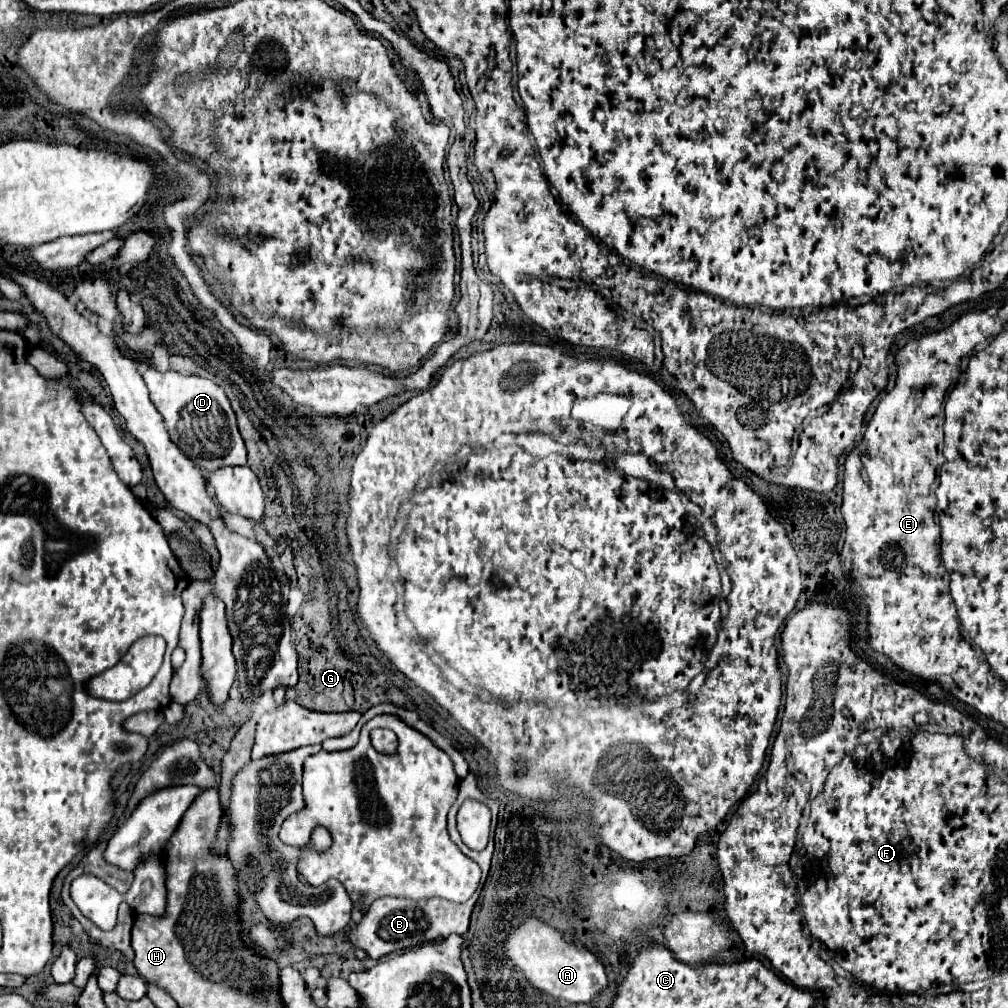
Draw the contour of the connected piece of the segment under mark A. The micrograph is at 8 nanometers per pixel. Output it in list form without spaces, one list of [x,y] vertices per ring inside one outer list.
[[[528,918],[510,934],[510,938],[504,942],[504,952],[514,962],[514,966],[524,972],[534,988],[562,1002],[590,1004],[608,984],[604,966],[596,960],[592,952],[578,948],[574,942],[566,942],[562,932],[536,918]]]

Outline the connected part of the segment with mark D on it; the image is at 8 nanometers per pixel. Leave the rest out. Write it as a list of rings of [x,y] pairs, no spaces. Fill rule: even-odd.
[[[148,366],[144,372],[144,382],[150,390],[150,400],[156,410],[162,414],[170,440],[180,448],[180,452],[192,460],[200,470],[214,472],[226,466],[244,466],[246,446],[238,432],[236,414],[230,406],[224,390],[212,380],[180,374],[174,370],[160,372],[154,366]]]

